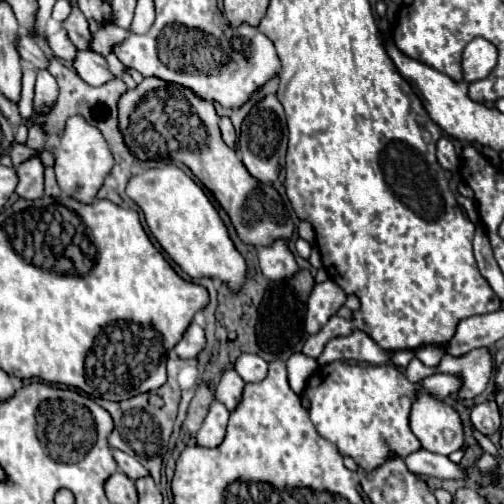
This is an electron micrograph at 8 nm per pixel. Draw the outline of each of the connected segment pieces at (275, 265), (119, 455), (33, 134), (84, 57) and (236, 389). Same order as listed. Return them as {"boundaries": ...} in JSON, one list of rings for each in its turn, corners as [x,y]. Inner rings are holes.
{"boundaries":[[[[277,240],[273,246],[259,248],[259,266],[263,276],[271,282],[293,278],[299,272],[297,262],[283,240]]],[[[113,450],[113,458],[115,458],[119,470],[121,470],[123,474],[127,474],[131,480],[137,480],[137,478],[149,474],[149,472],[139,464],[139,460],[137,460],[135,456],[129,456],[129,454],[121,452],[121,450]]],[[[35,124],[33,128],[29,128],[29,138],[27,138],[27,146],[29,148],[41,150],[41,148],[45,148],[45,142],[47,142],[47,136],[41,130],[41,124]]],[[[85,50],[85,52],[77,52],[77,60],[73,62],[77,74],[91,86],[101,86],[109,80],[113,80],[113,74],[107,66],[107,60],[93,52],[93,50]]],[[[227,370],[221,376],[221,382],[217,386],[217,400],[223,402],[227,406],[227,410],[237,408],[237,404],[241,402],[243,386],[245,386],[245,382],[241,380],[241,376],[235,370]]]]}

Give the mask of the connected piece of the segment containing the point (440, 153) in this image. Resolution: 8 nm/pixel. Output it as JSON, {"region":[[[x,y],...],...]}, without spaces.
{"region":[[[445,136],[437,142],[437,160],[439,160],[441,168],[445,168],[445,170],[457,170],[459,168],[459,156],[457,156],[453,144]]]}

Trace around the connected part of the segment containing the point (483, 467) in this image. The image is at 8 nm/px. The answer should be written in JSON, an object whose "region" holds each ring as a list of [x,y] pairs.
{"region":[[[483,454],[483,456],[479,458],[477,466],[479,466],[481,474],[491,474],[491,472],[495,472],[495,468],[497,468],[497,458],[493,458],[491,454]]]}

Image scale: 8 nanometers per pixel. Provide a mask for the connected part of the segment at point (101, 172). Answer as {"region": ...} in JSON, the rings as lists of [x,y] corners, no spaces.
{"region":[[[81,116],[69,118],[65,132],[59,138],[59,148],[55,148],[55,174],[57,174],[59,188],[67,196],[75,198],[77,202],[93,204],[93,200],[95,200],[99,188],[103,186],[105,178],[109,176],[113,164],[115,164],[113,154],[105,142],[105,138],[101,136],[101,132],[97,132],[97,128],[87,124],[85,118],[81,118]]]}

